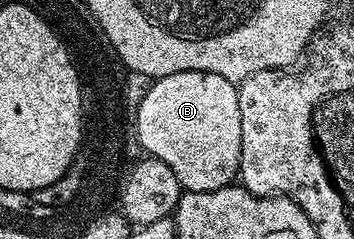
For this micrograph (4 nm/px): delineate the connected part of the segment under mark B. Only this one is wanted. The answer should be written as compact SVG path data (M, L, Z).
M175 72L156 79L137 108L138 144L175 172L182 191L211 192L230 185L241 168L237 86L211 72Z

